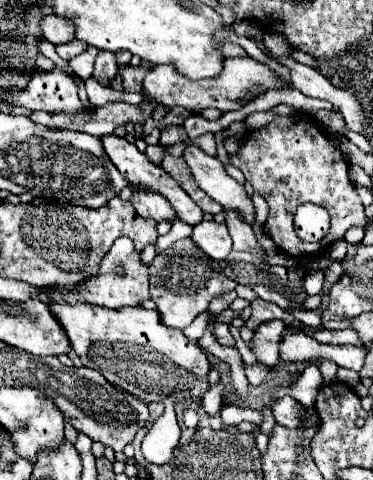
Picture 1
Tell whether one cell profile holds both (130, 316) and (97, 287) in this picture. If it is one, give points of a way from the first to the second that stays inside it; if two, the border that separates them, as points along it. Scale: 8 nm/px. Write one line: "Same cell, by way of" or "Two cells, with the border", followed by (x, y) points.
Two cells, with the border (52, 302), (67, 302), (70, 304), (85, 302), (108, 307), (109, 309), (139, 306)

